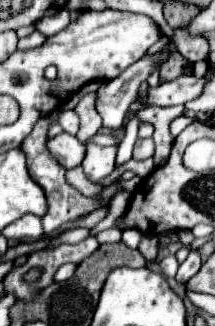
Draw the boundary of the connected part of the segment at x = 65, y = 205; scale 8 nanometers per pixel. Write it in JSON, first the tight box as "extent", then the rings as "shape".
{"extent":[21,118,95,234],"shape":[[[43,118],[35,124],[33,132],[25,138],[25,142],[21,144],[21,150],[27,154],[27,166],[29,166],[29,174],[33,180],[37,180],[37,184],[41,184],[41,188],[47,194],[47,202],[49,202],[49,212],[43,216],[43,230],[45,234],[51,234],[53,230],[57,230],[59,226],[63,226],[65,222],[75,220],[81,214],[89,214],[95,210],[95,202],[91,198],[85,198],[83,194],[79,194],[79,190],[75,190],[67,178],[65,178],[65,168],[43,168],[43,152],[45,144],[47,144],[47,130],[51,128],[53,120],[51,118]]]}

